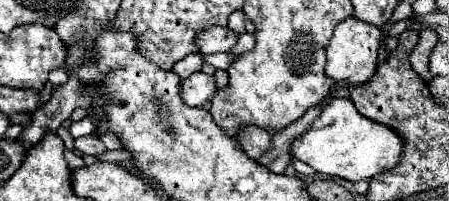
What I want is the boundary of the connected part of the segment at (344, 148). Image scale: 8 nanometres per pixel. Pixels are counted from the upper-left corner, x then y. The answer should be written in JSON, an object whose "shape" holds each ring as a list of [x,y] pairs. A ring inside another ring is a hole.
{"shape":[[[333,98],[311,128],[293,142],[293,156],[317,172],[359,182],[397,166],[403,156],[403,140],[389,126],[371,122],[359,114],[349,98]]]}

